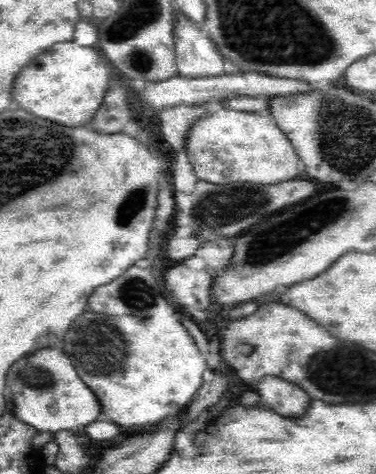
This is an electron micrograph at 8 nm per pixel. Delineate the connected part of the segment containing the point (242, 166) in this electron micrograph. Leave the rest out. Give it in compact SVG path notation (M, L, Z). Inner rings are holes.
M227 107L214 108L210 114L195 120L187 134L187 154L197 180L213 184L275 184L299 176L299 156L273 118Z

